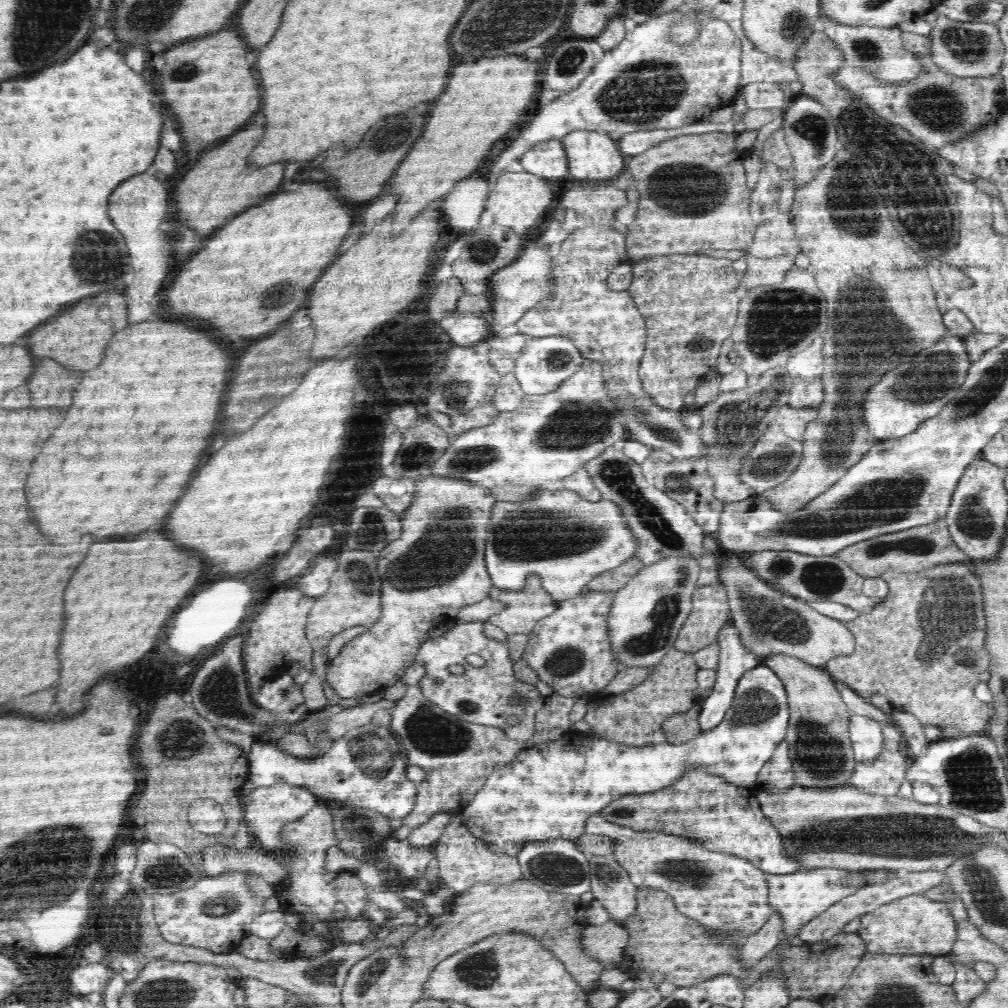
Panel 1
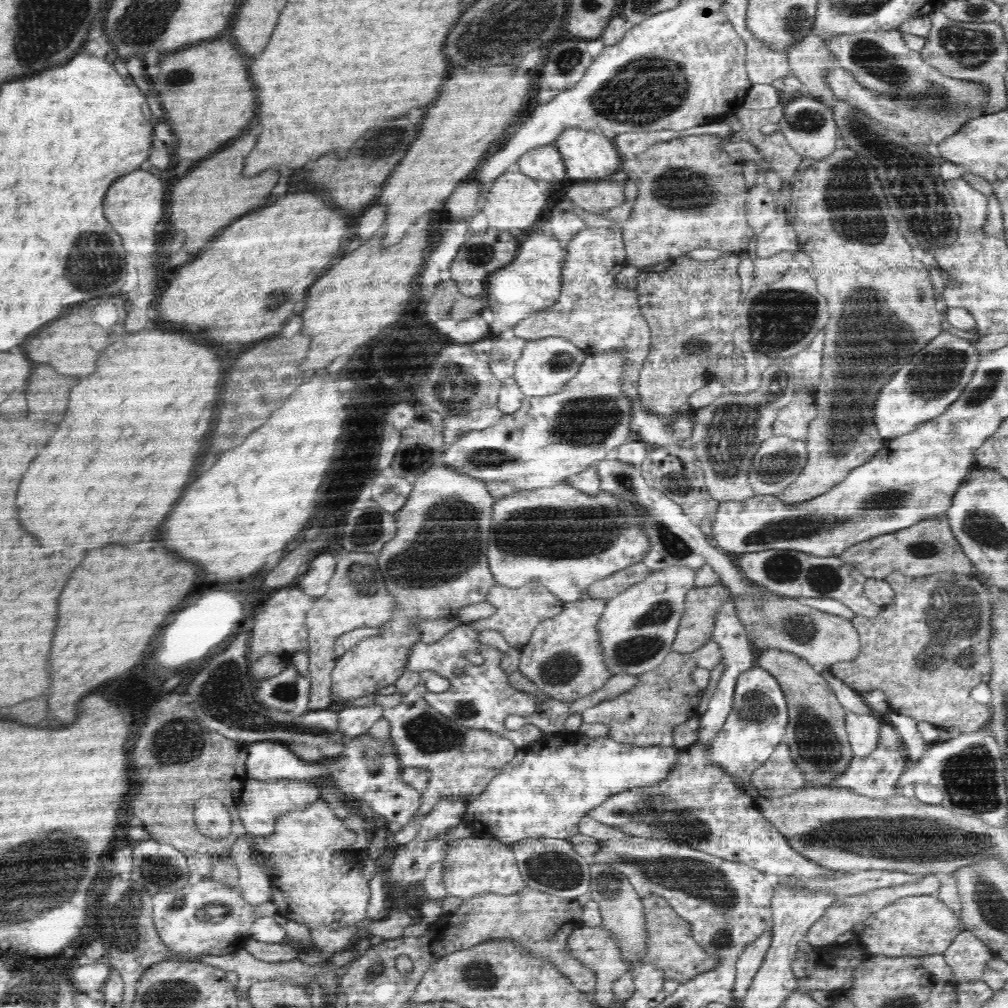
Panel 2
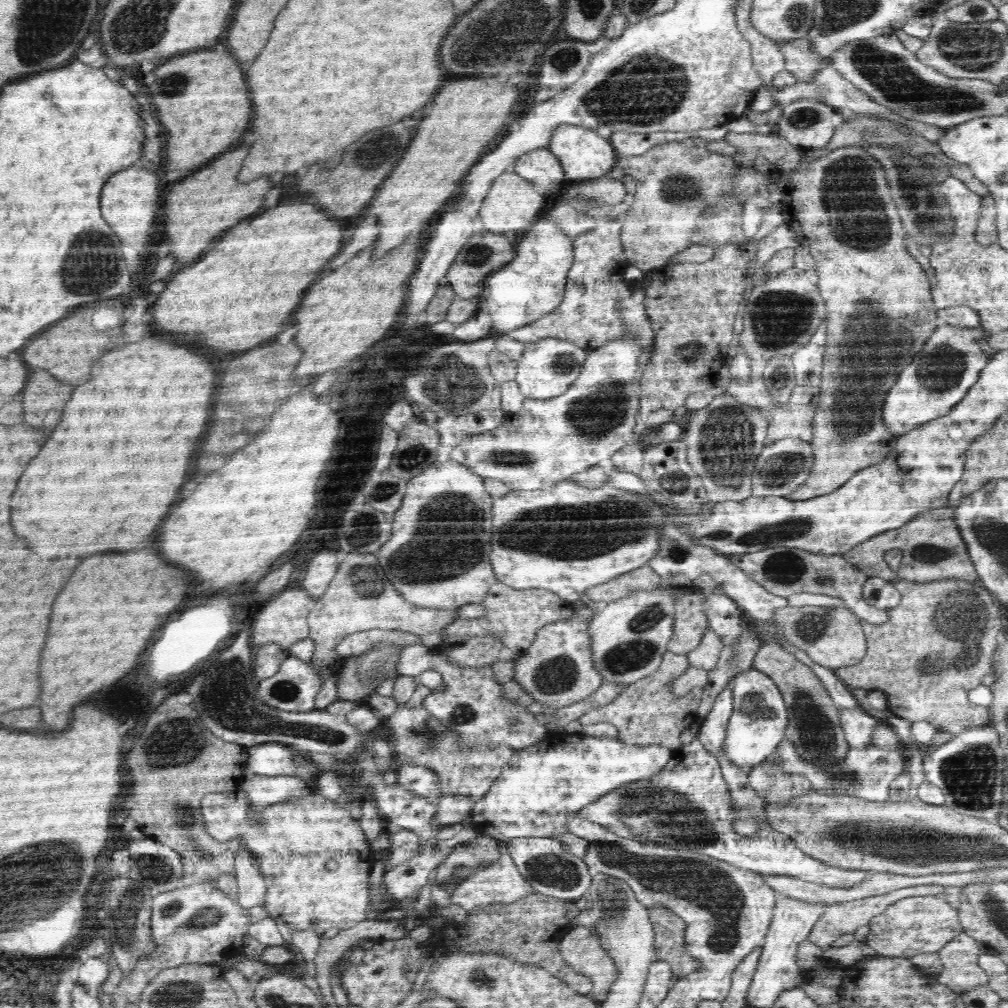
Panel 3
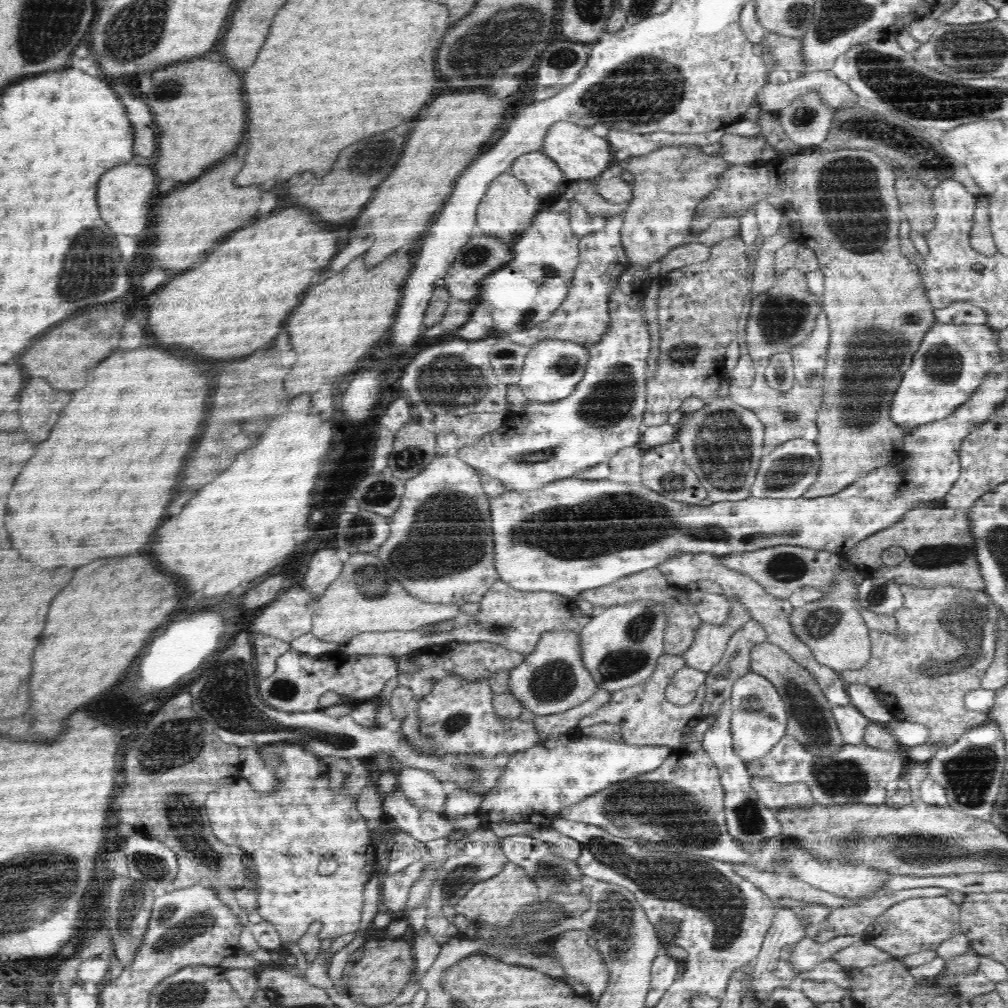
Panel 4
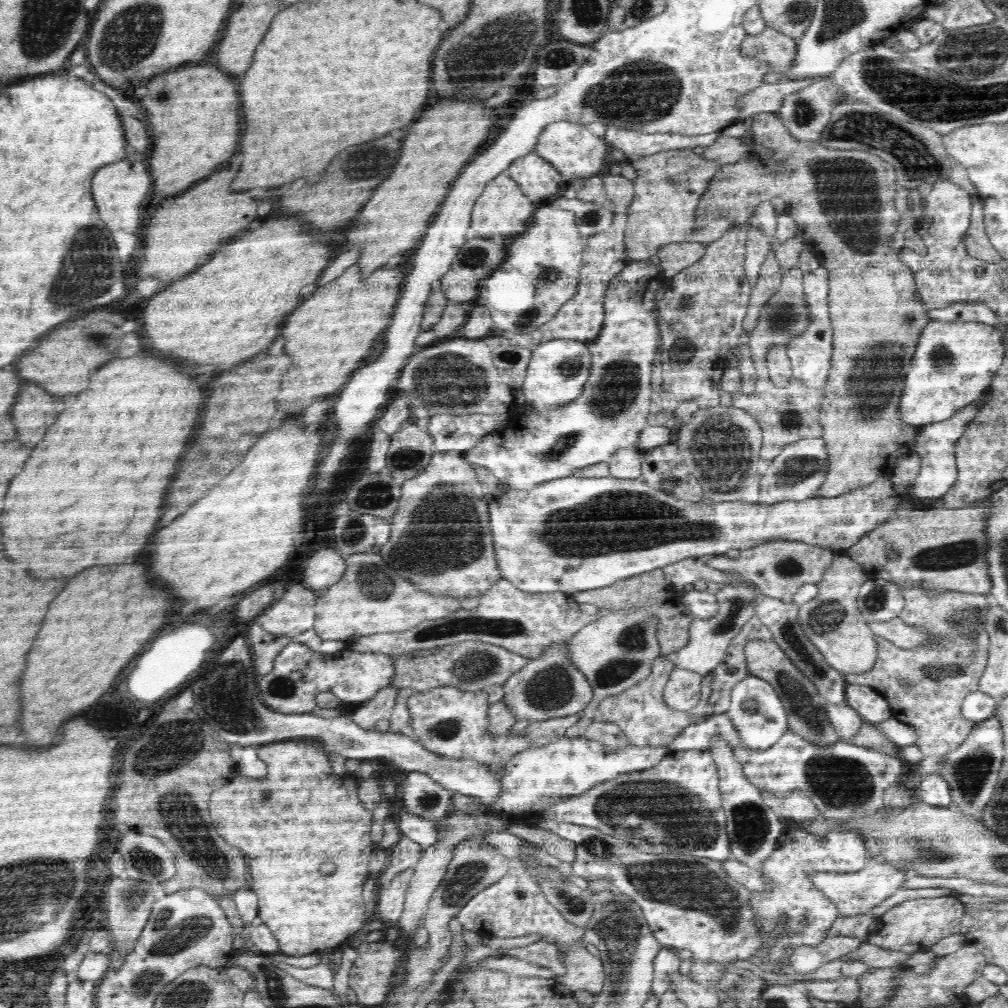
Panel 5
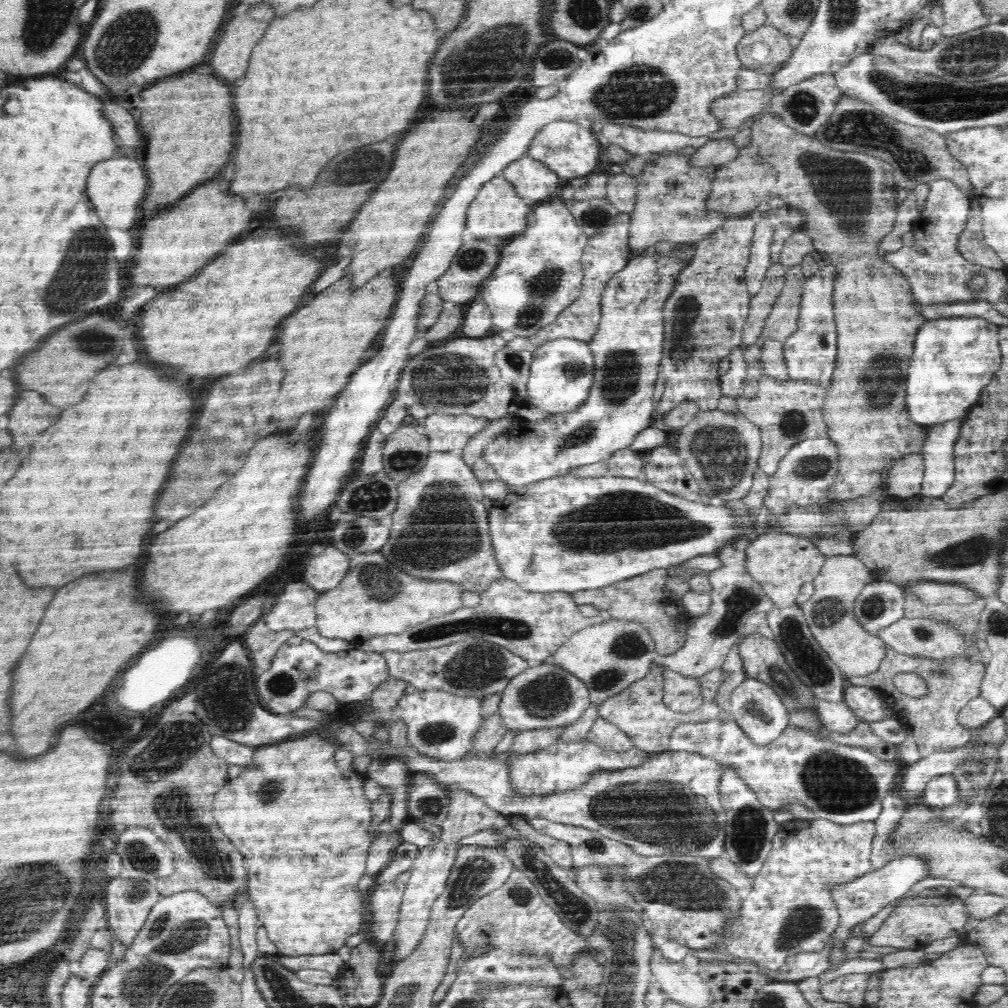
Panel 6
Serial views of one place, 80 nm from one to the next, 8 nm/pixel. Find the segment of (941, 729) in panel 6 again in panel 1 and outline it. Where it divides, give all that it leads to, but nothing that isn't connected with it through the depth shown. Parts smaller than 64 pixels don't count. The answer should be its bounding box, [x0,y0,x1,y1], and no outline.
[824,562,993,734]

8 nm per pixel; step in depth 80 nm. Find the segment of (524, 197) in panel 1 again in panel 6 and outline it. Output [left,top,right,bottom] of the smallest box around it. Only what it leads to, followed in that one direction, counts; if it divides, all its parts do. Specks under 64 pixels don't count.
[465,171,533,252]

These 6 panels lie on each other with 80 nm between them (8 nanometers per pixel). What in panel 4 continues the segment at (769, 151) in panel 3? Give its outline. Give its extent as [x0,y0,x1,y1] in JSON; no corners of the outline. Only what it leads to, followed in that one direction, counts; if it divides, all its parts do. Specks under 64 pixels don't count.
[712,133,769,165]

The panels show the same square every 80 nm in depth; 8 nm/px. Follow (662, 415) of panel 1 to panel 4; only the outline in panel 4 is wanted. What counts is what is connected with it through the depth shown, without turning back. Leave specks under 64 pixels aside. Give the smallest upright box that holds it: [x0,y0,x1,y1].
[510,214,631,348]

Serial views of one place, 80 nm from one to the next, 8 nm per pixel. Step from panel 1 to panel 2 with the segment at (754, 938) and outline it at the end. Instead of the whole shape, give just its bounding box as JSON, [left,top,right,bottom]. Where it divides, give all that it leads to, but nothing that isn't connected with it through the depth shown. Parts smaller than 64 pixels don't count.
[732,926,772,1000]

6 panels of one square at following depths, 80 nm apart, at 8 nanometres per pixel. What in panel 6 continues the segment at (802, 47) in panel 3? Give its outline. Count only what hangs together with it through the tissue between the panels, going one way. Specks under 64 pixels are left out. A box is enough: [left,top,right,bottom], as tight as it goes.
[736,23,793,74]

